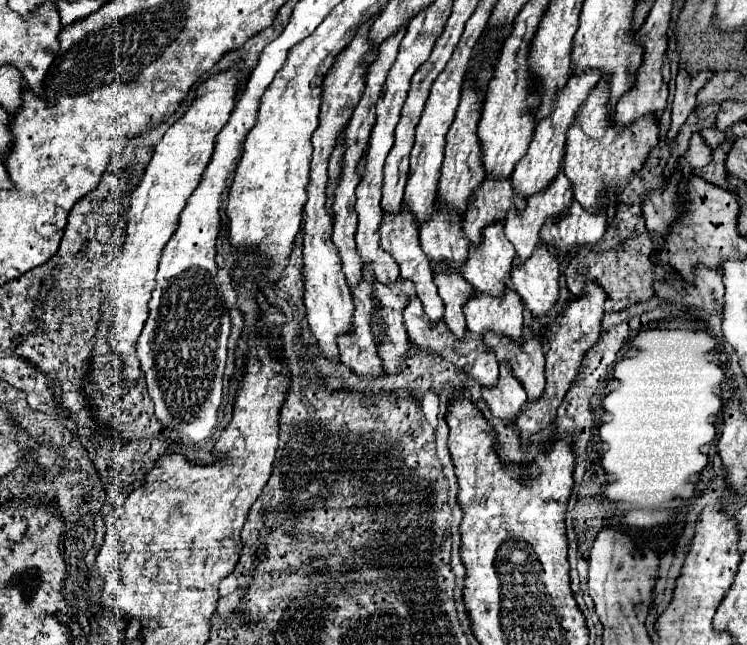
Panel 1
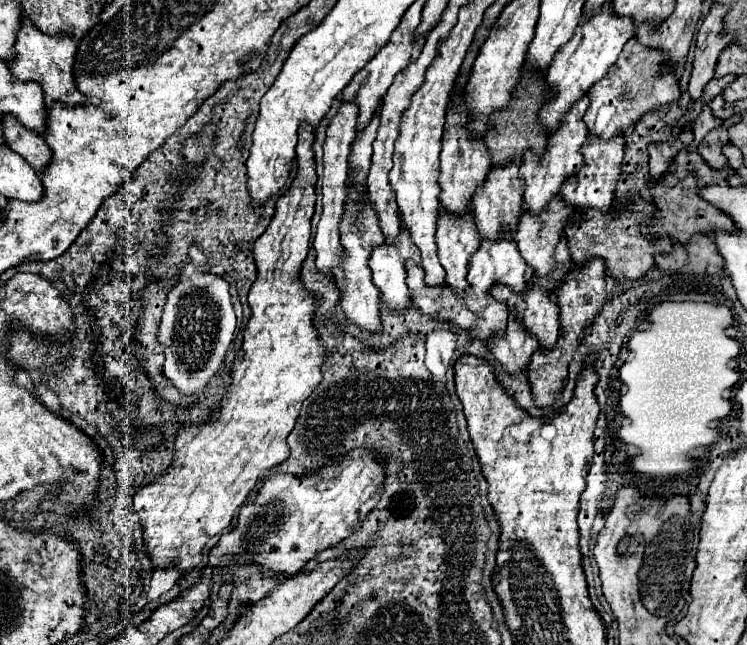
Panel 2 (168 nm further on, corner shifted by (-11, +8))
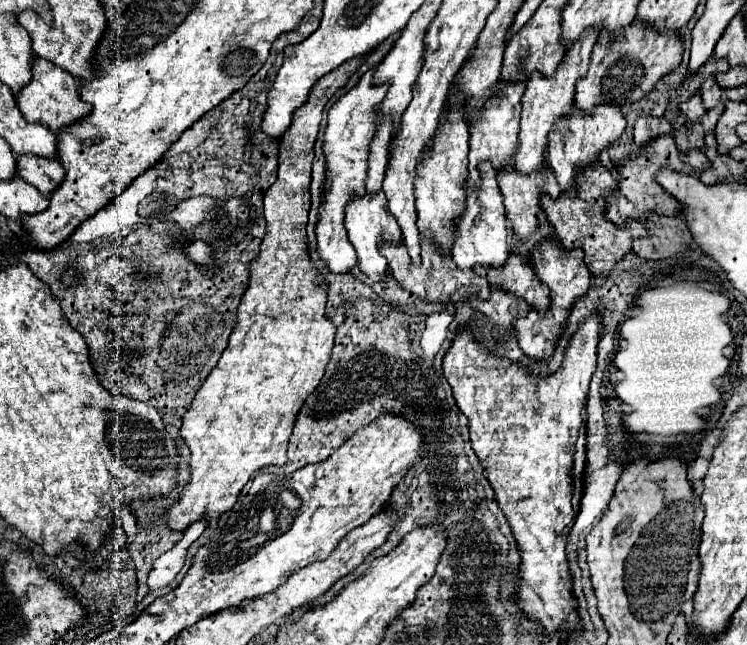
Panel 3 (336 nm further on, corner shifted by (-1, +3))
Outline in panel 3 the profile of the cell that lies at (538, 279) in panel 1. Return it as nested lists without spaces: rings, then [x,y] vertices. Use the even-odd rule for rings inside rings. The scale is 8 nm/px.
[[[506,168],[502,172],[498,172],[498,184],[504,196],[504,206],[506,206],[506,218],[512,224],[512,232],[516,236],[520,236],[522,240],[526,240],[528,236],[532,236],[538,230],[538,212],[540,212],[540,196],[548,194],[550,198],[558,198],[560,196],[560,188],[558,182],[554,180],[554,172],[550,172],[550,168],[544,168],[536,174],[530,176],[522,176],[516,174],[514,168]]]

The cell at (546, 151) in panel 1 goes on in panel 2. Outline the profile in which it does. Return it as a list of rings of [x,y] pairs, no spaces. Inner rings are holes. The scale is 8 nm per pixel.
[[[604,3],[598,11],[592,15],[580,15],[580,21],[576,29],[572,31],[570,41],[566,47],[560,47],[556,53],[556,59],[552,59],[548,71],[546,71],[546,81],[548,87],[554,89],[552,101],[546,101],[546,105],[540,111],[540,121],[546,125],[546,131],[554,131],[560,125],[562,115],[592,87],[592,83],[600,81],[608,67],[616,63],[624,43],[634,37],[634,21],[630,17],[620,17],[616,15],[608,3]]]

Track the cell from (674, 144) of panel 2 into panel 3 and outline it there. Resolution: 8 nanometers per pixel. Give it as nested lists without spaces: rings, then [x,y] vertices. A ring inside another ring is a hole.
[[[638,118],[634,126],[634,144],[642,148],[642,144],[648,144],[648,140],[662,134],[672,134],[672,126],[664,118]]]

